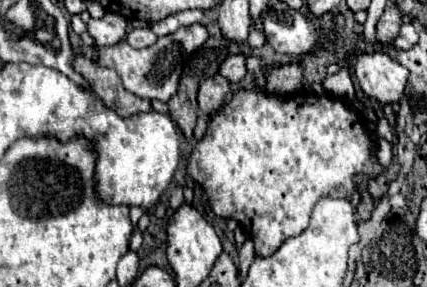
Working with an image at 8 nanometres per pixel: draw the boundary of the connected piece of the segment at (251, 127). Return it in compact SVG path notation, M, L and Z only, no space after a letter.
M239 90L211 116L205 136L191 152L187 172L195 182L205 186L213 212L221 218L237 220L245 234L253 236L257 256L271 256L287 238L307 228L311 208L319 198L351 198L355 190L353 174L369 174L375 178L381 172L375 146L375 140L367 136L365 118L337 96L329 98L317 96L315 92L297 92L279 100L267 92Z

